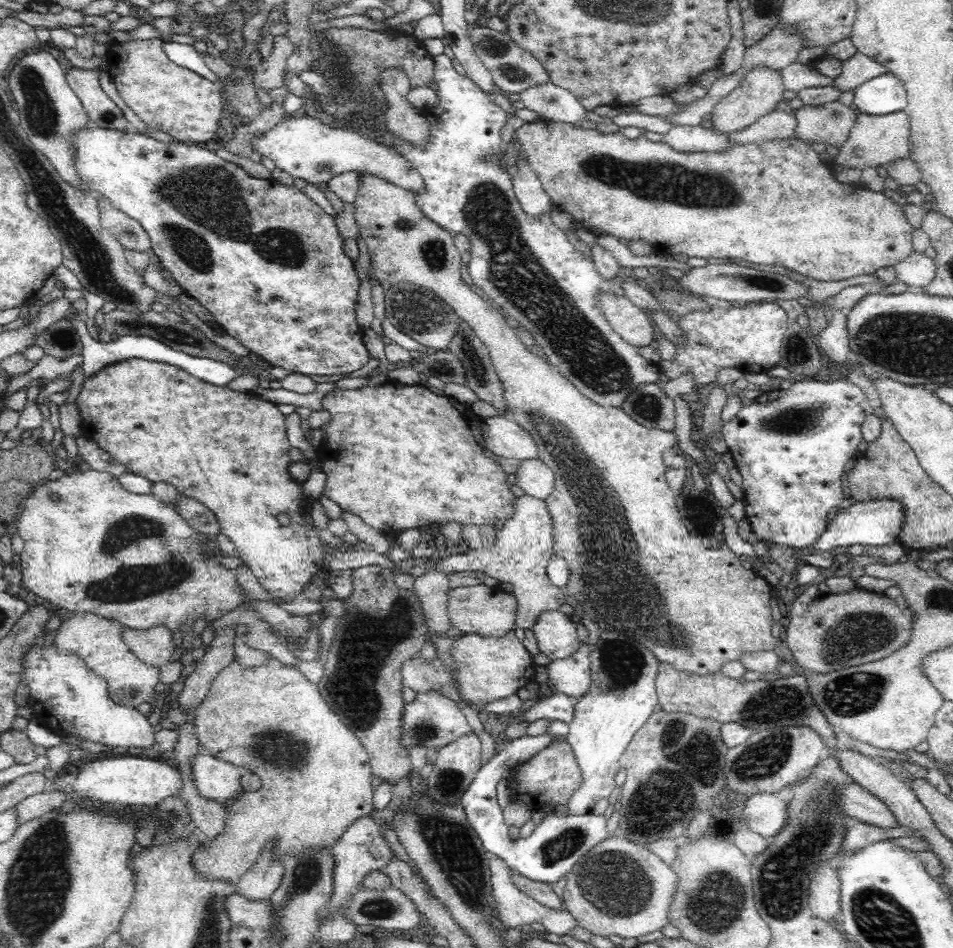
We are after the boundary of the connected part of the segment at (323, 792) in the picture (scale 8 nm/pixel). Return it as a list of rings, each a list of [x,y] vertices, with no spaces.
[[[270,658],[268,662],[258,668],[242,668],[240,664],[235,660],[235,662],[227,668],[224,668],[214,678],[212,684],[208,687],[208,692],[206,692],[206,698],[198,704],[196,707],[195,715],[195,732],[199,742],[202,742],[202,749],[204,751],[212,753],[216,757],[225,762],[230,762],[234,764],[237,768],[242,770],[248,770],[255,773],[261,779],[261,787],[254,792],[244,791],[238,800],[236,800],[231,806],[224,807],[226,811],[226,826],[222,830],[222,834],[204,844],[202,850],[198,850],[195,856],[192,856],[192,863],[194,867],[204,873],[204,875],[212,875],[216,879],[230,879],[232,884],[239,884],[240,876],[245,874],[252,866],[254,866],[254,861],[258,856],[260,847],[267,840],[276,840],[276,854],[281,860],[281,856],[284,854],[300,854],[304,847],[321,847],[324,845],[330,845],[330,847],[336,844],[339,836],[345,831],[345,828],[356,818],[360,816],[368,816],[372,812],[374,806],[372,805],[372,795],[374,790],[372,790],[372,777],[373,773],[369,764],[369,756],[366,749],[362,746],[360,739],[353,734],[353,732],[345,725],[338,716],[330,709],[330,706],[326,704],[324,699],[320,697],[318,693],[317,685],[306,679],[299,668],[296,667],[284,667],[284,665],[278,663],[276,659]]]

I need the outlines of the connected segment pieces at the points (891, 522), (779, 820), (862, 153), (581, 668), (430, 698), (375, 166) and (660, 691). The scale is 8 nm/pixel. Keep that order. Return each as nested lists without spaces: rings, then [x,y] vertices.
[[[876,500],[876,502],[856,502],[842,509],[825,524],[824,532],[821,532],[816,540],[806,545],[810,552],[822,552],[834,547],[852,546],[855,544],[876,545],[898,543],[895,536],[901,527],[903,516],[901,506],[891,500]]]
[[[776,792],[754,793],[745,801],[742,818],[752,831],[773,840],[788,824],[788,801]]]
[[[899,110],[884,116],[870,117],[868,114],[858,116],[850,132],[850,138],[838,147],[838,156],[833,160],[846,170],[862,171],[866,167],[885,167],[888,162],[898,158],[909,157],[907,138],[909,135],[909,114]]]
[[[582,644],[573,656],[547,664],[548,684],[573,700],[580,698],[590,684],[590,650]]]
[[[436,693],[416,695],[414,701],[406,704],[402,727],[404,727],[402,743],[408,747],[408,750],[419,745],[426,749],[432,747],[439,749],[445,744],[450,744],[453,740],[473,734],[472,728],[468,725],[458,706],[448,699],[442,699]]]
[[[302,112],[282,119],[274,128],[254,136],[250,140],[250,151],[262,156],[262,159],[272,160],[280,172],[295,180],[302,179],[307,184],[327,184],[332,178],[354,172],[366,173],[409,191],[424,190],[420,175],[398,154],[380,147],[378,143],[342,127],[339,123],[318,120]]]
[[[659,662],[654,686],[658,703],[667,712],[695,714],[700,718],[716,719],[720,724],[734,721],[750,727],[752,732],[788,725],[808,725],[820,733],[827,751],[832,752],[841,746],[834,733],[836,728],[828,724],[818,709],[812,705],[810,695],[804,694],[804,676],[798,674],[769,682],[764,678],[756,682],[740,682],[726,676],[722,671],[712,674],[693,674],[677,670],[672,664]]]

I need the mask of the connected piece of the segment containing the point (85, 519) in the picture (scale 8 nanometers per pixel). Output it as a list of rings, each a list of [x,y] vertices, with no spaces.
[[[90,468],[87,471],[74,471],[72,474],[63,475],[55,480],[46,480],[43,486],[32,491],[25,500],[24,510],[17,522],[17,532],[25,542],[20,554],[24,586],[36,596],[44,598],[47,602],[58,606],[61,610],[74,612],[98,613],[104,617],[116,617],[118,621],[126,625],[128,629],[148,630],[157,624],[168,625],[173,633],[176,630],[188,631],[200,616],[204,616],[207,622],[214,621],[220,616],[236,609],[241,604],[241,592],[235,571],[224,564],[216,562],[216,556],[224,554],[214,542],[212,533],[201,533],[192,528],[169,504],[157,499],[152,492],[148,494],[130,494],[124,490],[117,478],[107,472],[98,472]]]

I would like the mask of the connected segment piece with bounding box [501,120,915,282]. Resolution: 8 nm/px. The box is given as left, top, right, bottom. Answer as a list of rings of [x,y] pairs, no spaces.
[[[542,121],[536,123],[524,123],[515,132],[516,142],[508,144],[501,154],[501,162],[505,168],[513,167],[516,162],[516,153],[524,150],[527,154],[527,162],[534,170],[540,180],[543,190],[551,199],[551,204],[556,204],[561,211],[566,211],[573,215],[577,227],[585,231],[598,230],[600,233],[612,235],[617,238],[627,240],[646,241],[653,246],[655,252],[665,255],[686,255],[688,258],[731,258],[738,261],[747,260],[751,266],[775,269],[779,268],[812,278],[819,282],[841,281],[860,276],[861,274],[874,274],[878,268],[884,266],[894,266],[904,260],[912,252],[912,233],[915,231],[908,218],[904,214],[904,208],[895,202],[892,197],[886,196],[884,191],[874,192],[867,190],[860,182],[856,184],[843,184],[840,182],[832,170],[820,160],[818,152],[815,152],[811,145],[792,137],[774,137],[763,141],[750,141],[740,143],[732,141],[726,145],[722,152],[676,152],[668,149],[662,142],[652,142],[644,137],[644,133],[632,134],[626,138],[620,132],[602,133],[597,129],[583,129],[576,125],[559,123],[556,121]]]

